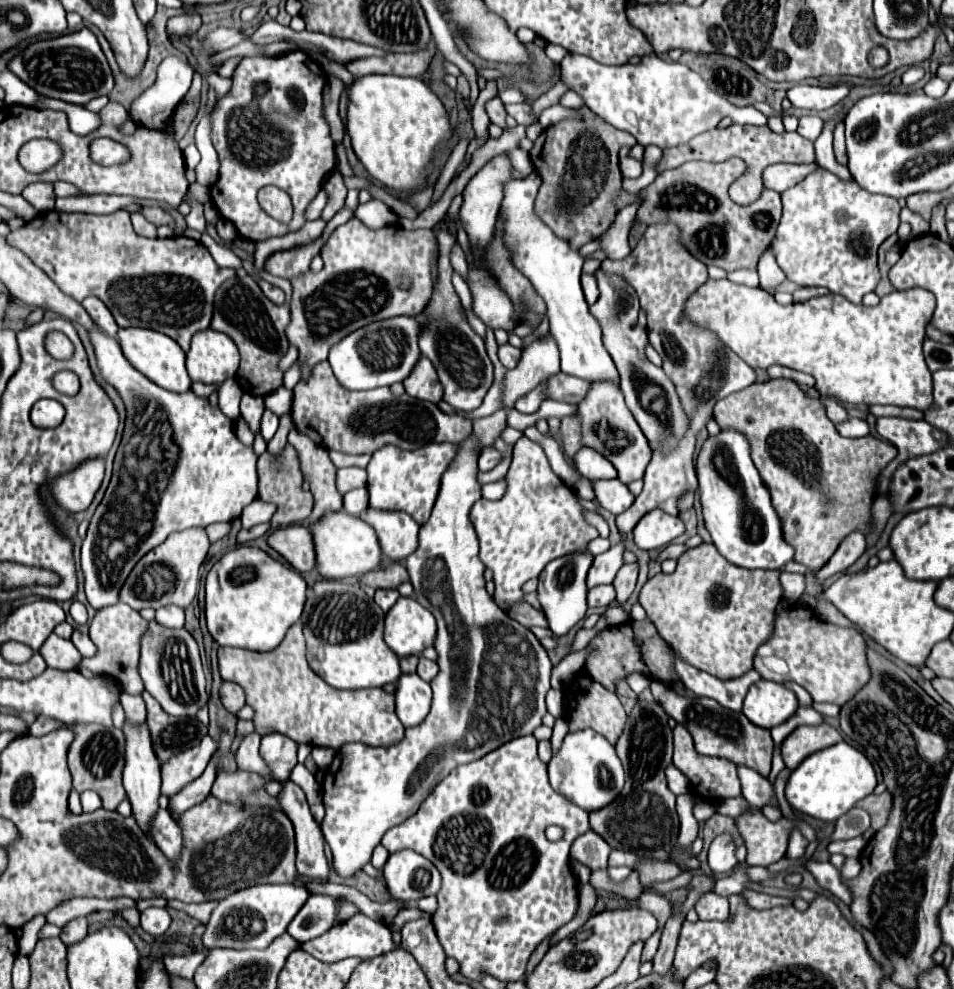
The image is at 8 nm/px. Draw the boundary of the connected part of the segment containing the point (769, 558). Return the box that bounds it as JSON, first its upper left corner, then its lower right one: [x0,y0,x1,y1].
[696,429,794,569]

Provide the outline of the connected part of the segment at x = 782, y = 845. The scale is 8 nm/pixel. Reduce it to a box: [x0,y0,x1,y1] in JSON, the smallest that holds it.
[736,807,796,867]

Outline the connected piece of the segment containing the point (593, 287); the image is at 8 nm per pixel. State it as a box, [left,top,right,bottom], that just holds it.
[582,273,598,305]

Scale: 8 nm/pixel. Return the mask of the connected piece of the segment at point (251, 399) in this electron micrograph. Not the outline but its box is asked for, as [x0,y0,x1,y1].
[240,395,265,433]

